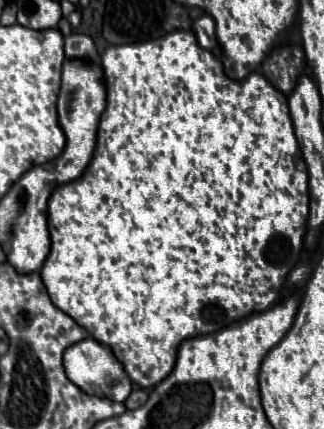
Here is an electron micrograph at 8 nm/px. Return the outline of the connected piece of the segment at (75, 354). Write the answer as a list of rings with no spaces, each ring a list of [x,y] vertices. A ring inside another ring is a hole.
[[[85,338],[81,342],[71,344],[71,348],[67,348],[63,354],[63,366],[65,366],[67,378],[75,386],[79,386],[83,392],[87,392],[89,396],[93,396],[93,390],[95,390],[95,392],[109,396],[115,402],[125,402],[125,398],[131,392],[131,380],[129,380],[123,364],[119,364],[119,360],[115,360],[111,348],[97,342],[95,338]]]

